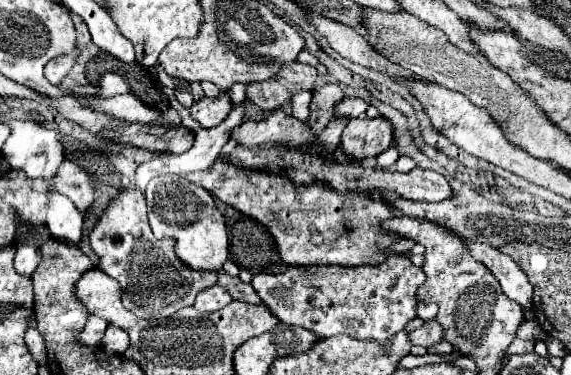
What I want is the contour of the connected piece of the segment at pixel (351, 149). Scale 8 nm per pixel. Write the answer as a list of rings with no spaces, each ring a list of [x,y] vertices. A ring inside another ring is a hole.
[[[385,117],[351,119],[341,135],[341,147],[349,157],[359,161],[377,157],[393,143],[391,123]]]

